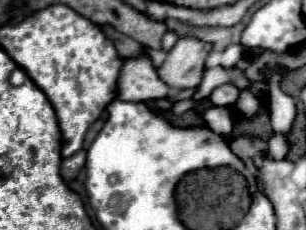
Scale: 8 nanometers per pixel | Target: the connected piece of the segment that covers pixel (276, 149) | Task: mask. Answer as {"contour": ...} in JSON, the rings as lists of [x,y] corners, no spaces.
{"contour":[[[275,132],[271,138],[269,138],[269,156],[273,158],[273,160],[283,160],[285,156],[287,156],[287,152],[289,152],[289,142],[287,142],[287,138],[283,136],[283,134],[279,134],[279,132]]]}

